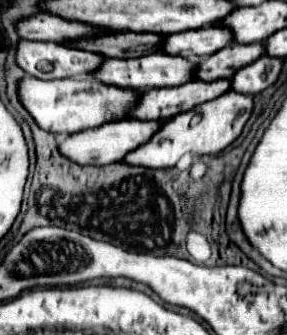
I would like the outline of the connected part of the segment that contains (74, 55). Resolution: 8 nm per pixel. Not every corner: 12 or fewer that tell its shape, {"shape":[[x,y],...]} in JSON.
{"shape":[[20,41],[18,65],[38,79],[90,75],[104,55]]}

